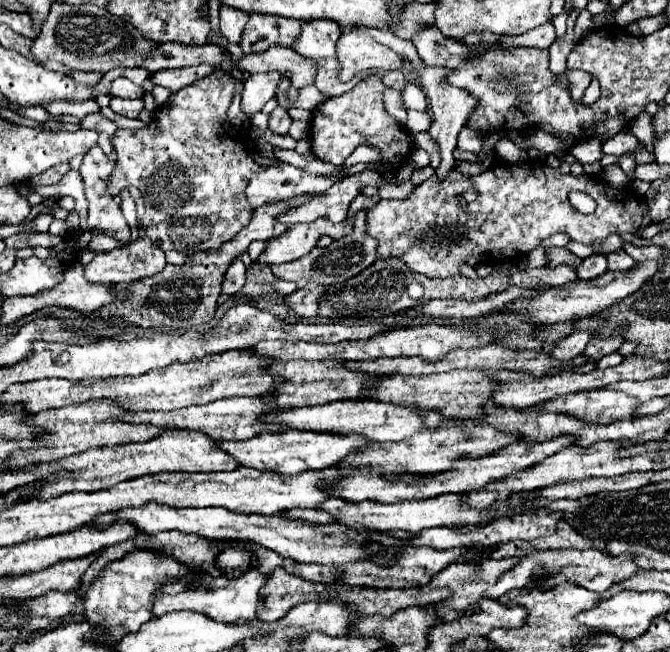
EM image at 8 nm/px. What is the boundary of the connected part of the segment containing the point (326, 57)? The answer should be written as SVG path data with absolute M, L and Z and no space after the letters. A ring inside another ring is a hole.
M320 18L320 20L304 22L302 34L296 38L296 44L292 44L294 52L310 60L316 60L316 66L326 70L328 96L338 96L338 92L342 94L342 90L346 92L346 86L336 78L340 70L340 64L336 60L336 40L340 38L340 34L342 30L340 26L336 26L336 22Z

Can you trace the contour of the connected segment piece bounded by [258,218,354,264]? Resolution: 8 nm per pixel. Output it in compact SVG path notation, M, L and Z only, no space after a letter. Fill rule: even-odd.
M346 218L340 224L332 224L330 220L314 220L310 224L290 224L288 230L268 240L266 252L258 262L262 264L280 264L292 262L306 256L322 236L330 236L332 240L340 240L354 232L354 218Z

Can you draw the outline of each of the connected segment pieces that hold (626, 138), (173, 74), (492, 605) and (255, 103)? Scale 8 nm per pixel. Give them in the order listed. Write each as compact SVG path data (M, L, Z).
M628 130L624 132L618 132L616 136L612 136L610 140L604 142L602 150L604 154L614 154L614 156L620 156L620 154L626 154L626 152L634 152L640 148L640 142L636 136L632 136Z
M160 70L160 72L154 72L152 76L152 82L156 86L164 86L164 88L170 88L170 90L180 90L200 78L208 76L208 72L188 72L188 70Z
M482 600L480 602L482 612L476 616L470 616L474 628L474 634L480 636L488 636L488 632L492 632L494 628L520 628L526 624L526 608L516 606L516 608L504 608L502 604L494 602L494 600Z
M264 72L264 74L250 74L248 80L244 80L244 92L242 92L242 112L246 116L252 116L264 108L264 104L274 98L276 84L280 80L278 72Z

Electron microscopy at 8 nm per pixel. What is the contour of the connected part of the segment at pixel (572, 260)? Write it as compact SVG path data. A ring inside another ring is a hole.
M550 248L548 250L548 258L550 258L550 264L548 264L550 268L554 268L558 264L568 264L570 268L576 270L580 266L580 258L570 254L566 248Z

